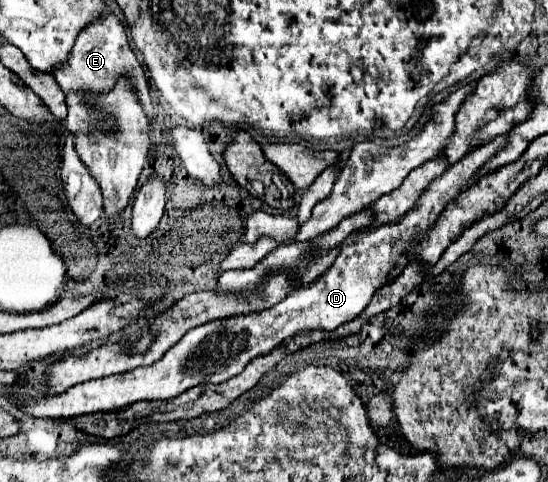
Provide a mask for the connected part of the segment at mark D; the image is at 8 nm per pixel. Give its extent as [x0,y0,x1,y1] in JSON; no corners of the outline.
[16,135,506,418]

